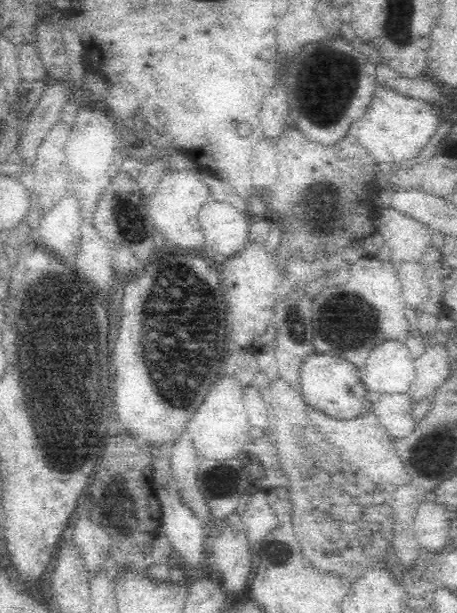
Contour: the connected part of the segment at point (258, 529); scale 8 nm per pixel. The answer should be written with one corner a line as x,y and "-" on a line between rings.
264,490
245,498
240,514
248,552
254,553
252,549
257,543
268,537
278,525
275,512
264,498

